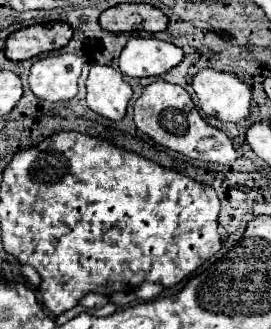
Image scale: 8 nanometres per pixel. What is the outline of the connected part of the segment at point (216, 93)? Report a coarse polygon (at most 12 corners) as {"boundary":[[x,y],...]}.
{"boundary":[[202,69],[192,83],[206,115],[238,123],[250,89],[232,73]]}

